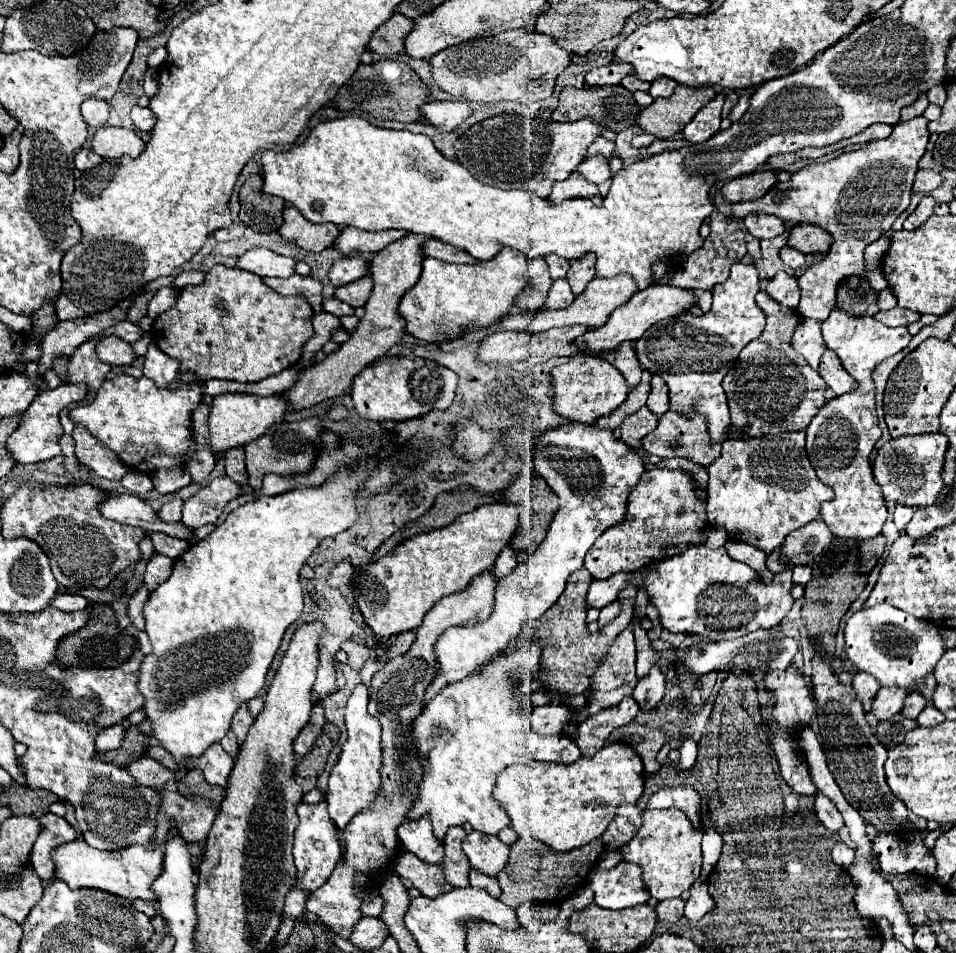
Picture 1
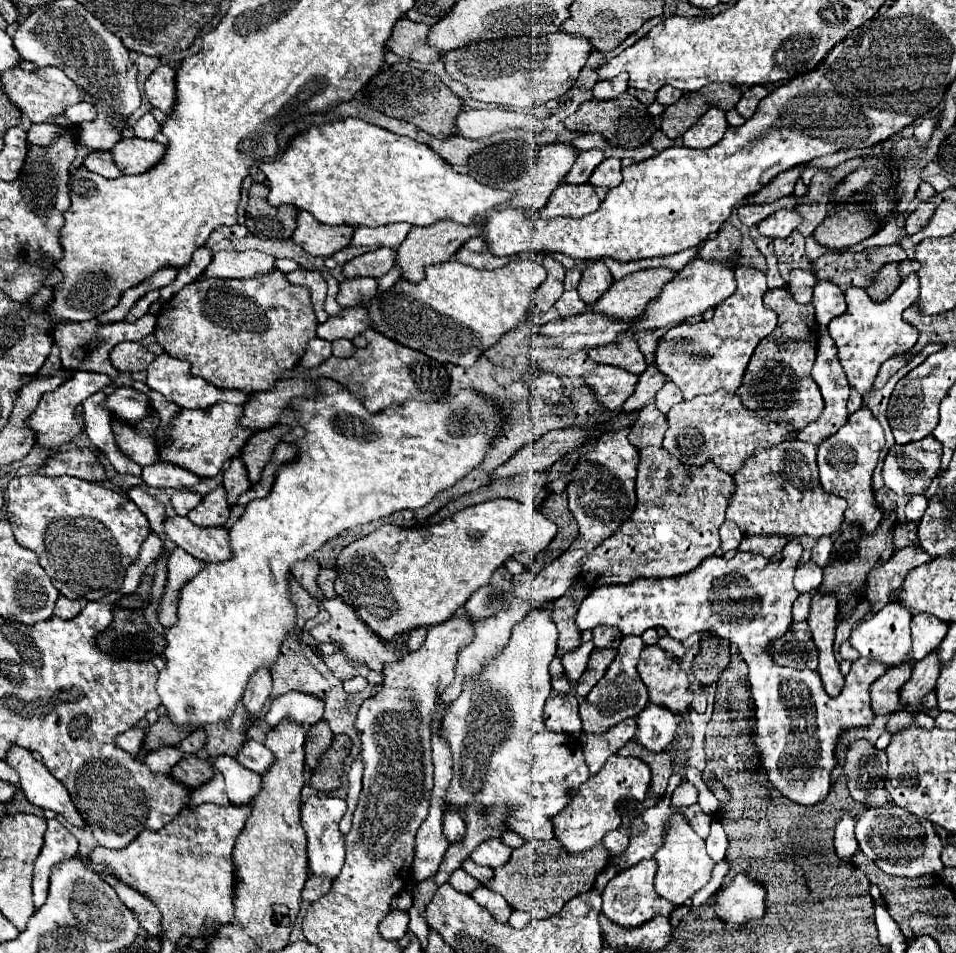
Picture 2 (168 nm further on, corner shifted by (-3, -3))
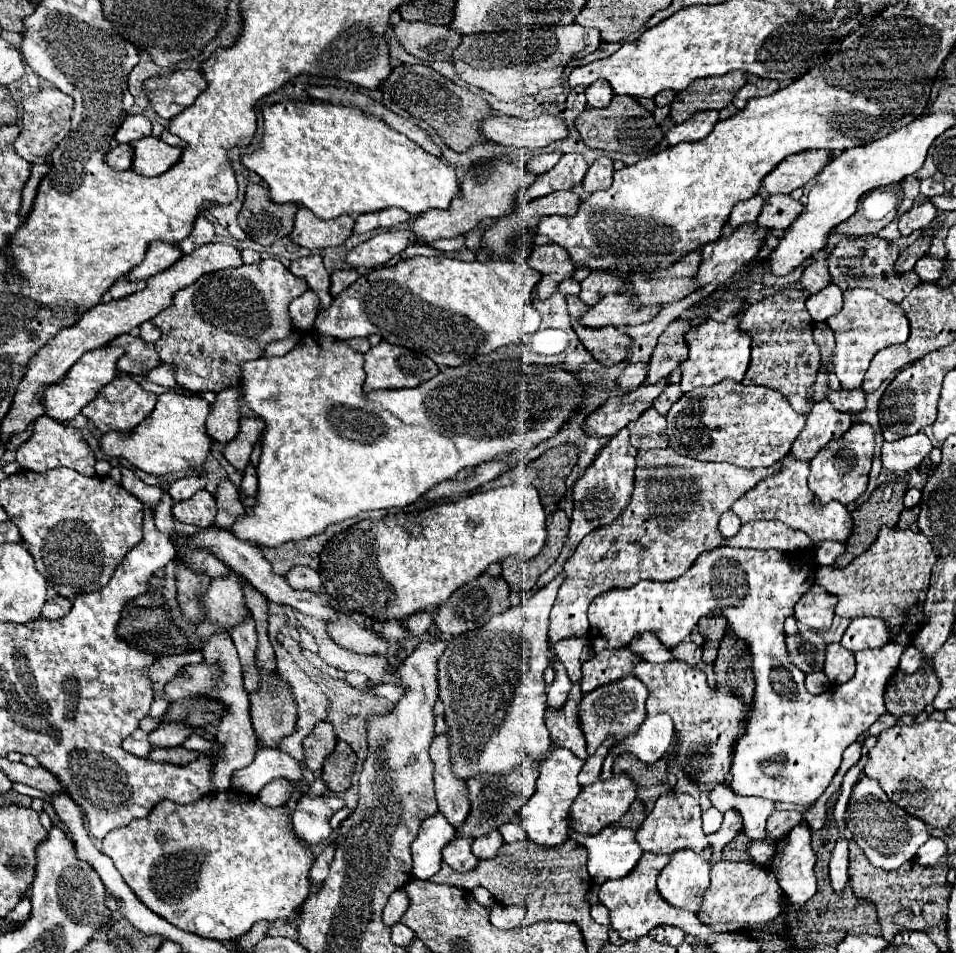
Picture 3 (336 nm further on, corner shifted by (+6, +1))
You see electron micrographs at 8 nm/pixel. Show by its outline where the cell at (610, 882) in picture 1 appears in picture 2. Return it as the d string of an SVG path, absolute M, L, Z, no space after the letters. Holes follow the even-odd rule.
M643 859L635 867L617 873L601 893L601 897L603 897L603 915L607 915L613 923L623 925L623 927L637 927L637 925L649 921L653 915L669 917L673 905L667 903L667 899L663 899L655 893L655 889L653 889L655 871L657 871L655 861L653 859Z

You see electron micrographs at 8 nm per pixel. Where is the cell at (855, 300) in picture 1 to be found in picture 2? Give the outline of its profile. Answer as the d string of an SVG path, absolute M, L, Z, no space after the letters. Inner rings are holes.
M887 263L885 267L881 267L881 271L877 273L877 281L869 287L865 287L865 293L871 295L873 301L885 301L889 299L889 295L899 287L899 271L897 271L899 265L895 263Z

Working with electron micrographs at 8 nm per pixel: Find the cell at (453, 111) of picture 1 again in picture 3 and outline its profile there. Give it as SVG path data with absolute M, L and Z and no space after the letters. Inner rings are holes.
M502 113L490 115L480 123L480 129L488 141L510 147L524 149L544 149L550 143L562 141L568 137L568 125L560 117L540 115L530 121L518 117L508 117Z

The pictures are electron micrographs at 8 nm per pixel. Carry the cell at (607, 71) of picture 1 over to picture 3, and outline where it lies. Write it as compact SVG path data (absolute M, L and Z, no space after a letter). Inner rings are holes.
M596 81L592 83L592 87L586 89L586 99L588 99L588 105L590 107L608 107L610 105L610 99L612 99L612 91L610 91L610 85L602 83L602 81Z

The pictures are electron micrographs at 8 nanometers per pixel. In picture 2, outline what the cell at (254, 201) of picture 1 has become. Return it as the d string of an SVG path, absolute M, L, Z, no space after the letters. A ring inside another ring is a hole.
M253 183L249 189L247 205L247 229L251 235L261 239L287 239L295 231L297 209L293 205L273 207L267 203L269 187Z

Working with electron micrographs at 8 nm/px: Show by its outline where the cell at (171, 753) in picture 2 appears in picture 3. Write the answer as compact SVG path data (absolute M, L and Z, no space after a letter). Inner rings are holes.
M162 721L158 725L158 729L154 729L150 733L150 743L152 743L152 747L178 747L192 733L194 733L194 729L190 725L186 725L186 723Z

